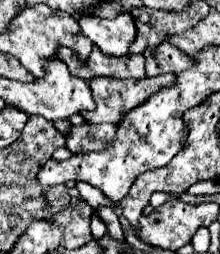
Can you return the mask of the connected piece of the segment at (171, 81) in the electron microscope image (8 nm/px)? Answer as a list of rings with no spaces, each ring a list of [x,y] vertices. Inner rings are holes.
[[[164,73],[160,77],[146,79],[110,79],[96,77],[90,83],[92,97],[96,101],[96,111],[82,113],[90,123],[114,123],[118,125],[128,111],[148,101],[154,93],[164,87],[176,85],[176,77],[172,73]]]

